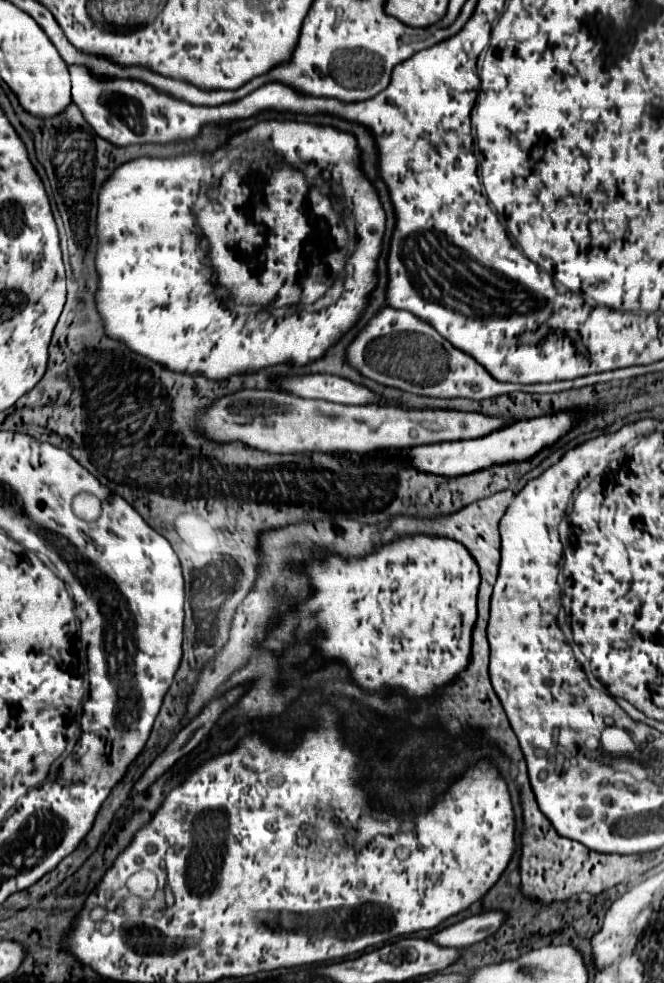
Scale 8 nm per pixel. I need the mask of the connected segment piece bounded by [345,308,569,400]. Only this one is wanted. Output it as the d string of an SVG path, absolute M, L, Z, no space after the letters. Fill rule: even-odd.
M381 308L367 326L353 338L345 354L347 362L365 378L371 378L383 386L399 388L431 398L471 398L485 400L511 392L559 392L569 390L569 382L553 384L505 384L495 380L487 370L465 352L451 346L431 324L415 318L411 312Z

